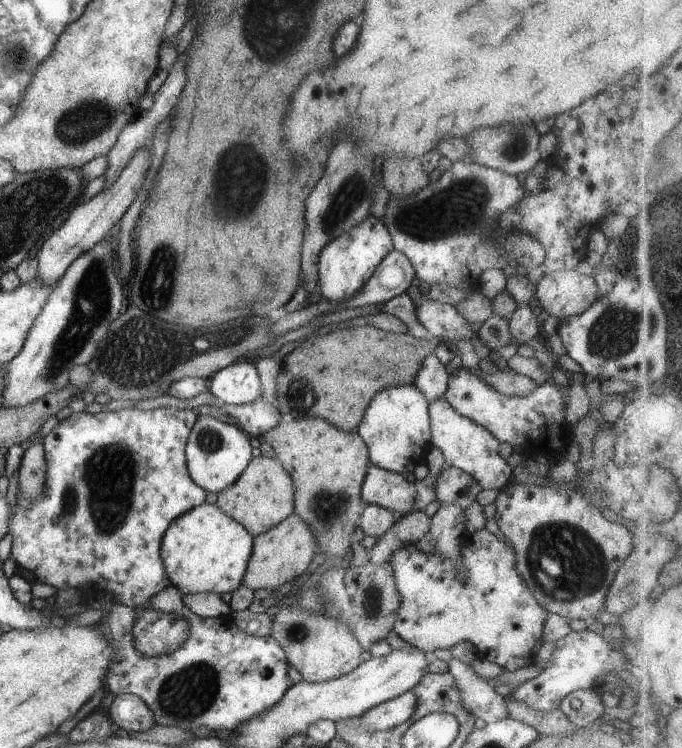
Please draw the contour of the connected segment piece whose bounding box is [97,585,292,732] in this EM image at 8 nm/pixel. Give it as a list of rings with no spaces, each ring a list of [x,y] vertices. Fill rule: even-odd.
[[[170,585],[148,600],[150,608],[154,608],[158,612],[182,616],[188,622],[186,642],[168,656],[148,658],[134,648],[132,628],[134,628],[138,610],[118,604],[114,610],[106,612],[100,619],[97,624],[100,624],[100,628],[108,634],[110,644],[116,644],[116,654],[112,654],[114,658],[112,658],[112,664],[108,670],[108,688],[116,695],[132,694],[144,700],[148,704],[148,708],[154,712],[154,720],[158,725],[178,727],[180,730],[187,731],[193,731],[202,726],[206,726],[214,732],[218,732],[218,730],[234,731],[240,724],[246,724],[252,718],[272,710],[292,685],[291,678],[288,676],[289,662],[284,649],[271,636],[248,635],[236,627],[231,615],[220,616],[220,618],[202,618],[202,616],[194,614],[188,606],[184,606],[182,593]]]

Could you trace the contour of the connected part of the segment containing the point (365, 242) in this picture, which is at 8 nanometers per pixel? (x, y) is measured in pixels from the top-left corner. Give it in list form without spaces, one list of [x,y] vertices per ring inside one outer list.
[[[372,215],[368,216],[366,220],[362,220],[360,224],[356,224],[342,236],[334,238],[320,250],[317,264],[319,294],[324,300],[342,304],[344,300],[352,298],[368,282],[370,276],[376,272],[378,264],[392,251],[392,238],[383,220],[374,218]]]

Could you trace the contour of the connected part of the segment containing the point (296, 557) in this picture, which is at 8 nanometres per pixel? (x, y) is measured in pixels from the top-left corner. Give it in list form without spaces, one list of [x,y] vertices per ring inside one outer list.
[[[292,513],[286,520],[281,520],[280,524],[268,532],[254,537],[252,554],[250,554],[248,568],[246,568],[246,574],[244,574],[244,580],[241,584],[253,591],[259,588],[278,589],[282,584],[292,582],[313,567],[317,559],[314,554],[316,550],[318,548],[316,548],[316,540],[310,532],[310,526],[300,516]]]

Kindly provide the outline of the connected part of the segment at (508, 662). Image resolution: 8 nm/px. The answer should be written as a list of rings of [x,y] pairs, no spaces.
[[[485,528],[464,536],[458,548],[462,554],[462,568],[466,578],[464,584],[454,576],[458,572],[458,566],[454,566],[452,560],[436,552],[427,553],[411,545],[396,550],[395,554],[387,559],[392,564],[396,590],[400,594],[400,610],[393,624],[394,632],[404,642],[430,655],[435,650],[449,649],[455,644],[470,642],[477,648],[477,657],[495,662],[504,671],[514,672],[530,666],[528,660],[537,656],[543,643],[542,634],[548,612],[540,606],[517,571],[515,551]]]

